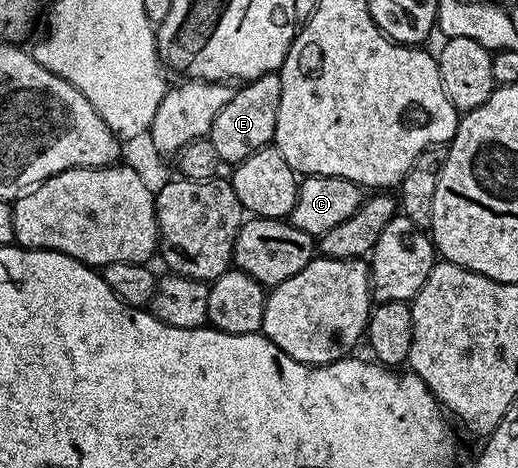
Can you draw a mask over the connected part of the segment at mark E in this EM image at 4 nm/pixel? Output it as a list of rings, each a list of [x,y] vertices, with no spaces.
[[[280,74],[264,75],[242,82],[235,97],[219,109],[219,117],[211,121],[207,140],[215,147],[220,162],[227,165],[242,163],[251,153],[270,146],[275,133],[275,117],[279,113],[279,97],[283,93]]]

